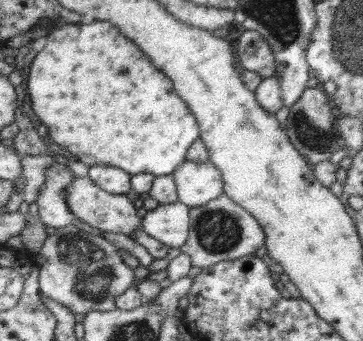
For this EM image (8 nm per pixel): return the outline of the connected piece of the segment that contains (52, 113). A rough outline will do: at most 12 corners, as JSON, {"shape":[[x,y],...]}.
{"shape":[[53,27],[28,74],[89,168],[173,174],[201,131],[132,40]]}

